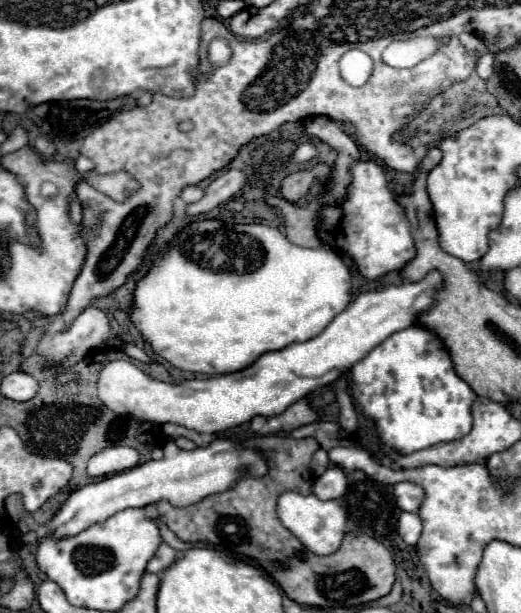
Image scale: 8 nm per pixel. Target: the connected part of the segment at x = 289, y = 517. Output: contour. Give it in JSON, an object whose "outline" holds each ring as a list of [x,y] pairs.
{"outline":[[[285,491],[277,499],[277,517],[311,553],[317,553],[317,555],[335,553],[341,547],[341,541],[345,537],[347,515],[345,515],[345,509],[335,499],[321,501],[313,493],[301,495],[295,491]]]}

